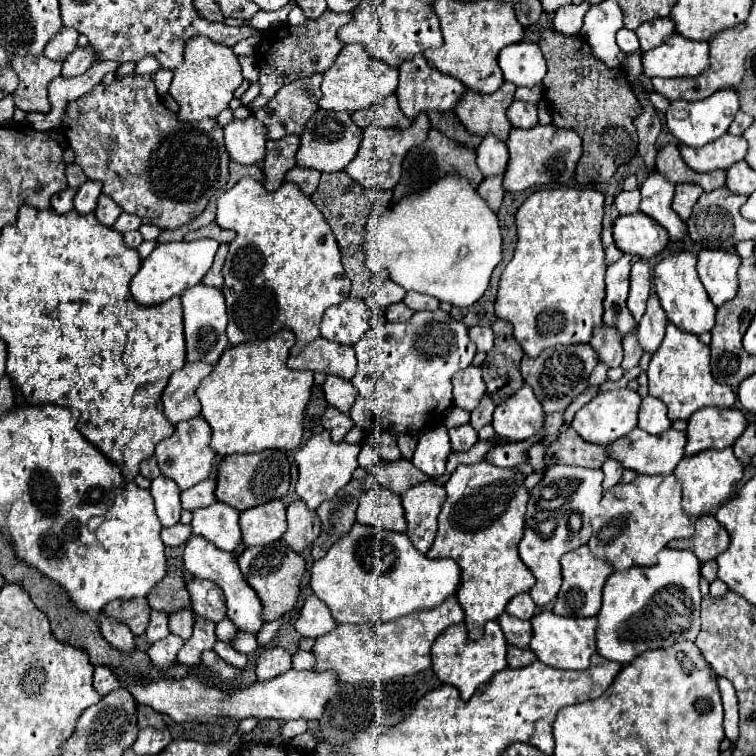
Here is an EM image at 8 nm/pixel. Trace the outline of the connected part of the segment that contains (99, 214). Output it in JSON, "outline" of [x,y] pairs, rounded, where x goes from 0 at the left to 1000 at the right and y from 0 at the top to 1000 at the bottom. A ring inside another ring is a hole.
{"outline":[[[132,258],[132,263],[130,263],[130,274],[127,274],[124,284],[127,284],[127,290],[130,290],[135,298],[140,298],[140,300],[151,300],[151,292],[161,284],[161,274],[153,271],[146,261]]]}

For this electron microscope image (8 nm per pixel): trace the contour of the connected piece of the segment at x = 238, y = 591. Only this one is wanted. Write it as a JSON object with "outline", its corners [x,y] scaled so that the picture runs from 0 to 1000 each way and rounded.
{"outline":[[[251,710],[246,716],[246,726],[243,726],[243,750],[257,763],[278,766],[278,769],[283,769],[286,774],[294,776],[296,790],[299,790],[302,816],[312,827],[312,832],[317,832],[323,837],[331,837],[331,840],[341,840],[347,835],[347,829],[352,827],[352,819],[349,819],[349,811],[347,811],[349,808],[347,798],[344,798],[341,787],[336,784],[336,779],[323,769],[323,763],[320,763],[320,758],[315,753],[312,739],[307,737],[307,731],[286,726],[280,718],[275,718],[267,710]]]}

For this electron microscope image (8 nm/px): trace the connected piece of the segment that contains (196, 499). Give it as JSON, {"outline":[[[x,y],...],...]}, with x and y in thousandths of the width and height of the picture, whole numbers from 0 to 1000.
{"outline":[[[272,634],[272,636],[265,636],[262,642],[246,647],[241,652],[241,673],[249,673],[249,676],[257,676],[262,671],[275,671],[286,663],[286,636],[283,634]]]}

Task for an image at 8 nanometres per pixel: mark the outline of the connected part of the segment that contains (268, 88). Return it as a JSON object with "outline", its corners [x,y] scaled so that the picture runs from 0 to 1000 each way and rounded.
{"outline":[[[429,15],[423,25],[418,28],[407,25],[399,36],[370,33],[370,36],[354,38],[347,46],[347,57],[336,73],[341,91],[344,91],[344,126],[331,139],[331,144],[339,147],[347,139],[352,139],[376,112],[392,104],[399,104],[399,102],[410,102],[415,97],[429,97],[431,91],[437,91],[437,83],[442,83],[442,78],[455,62],[455,57],[447,52],[447,38],[463,28],[466,28],[466,17]]]}

